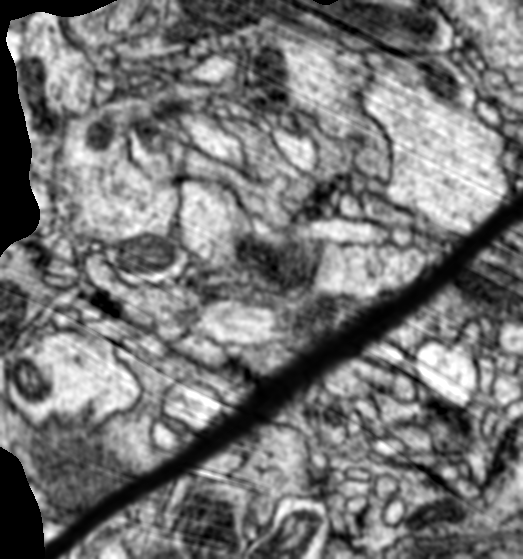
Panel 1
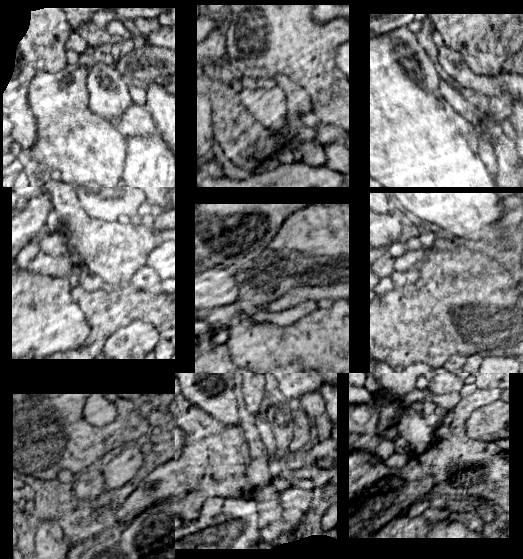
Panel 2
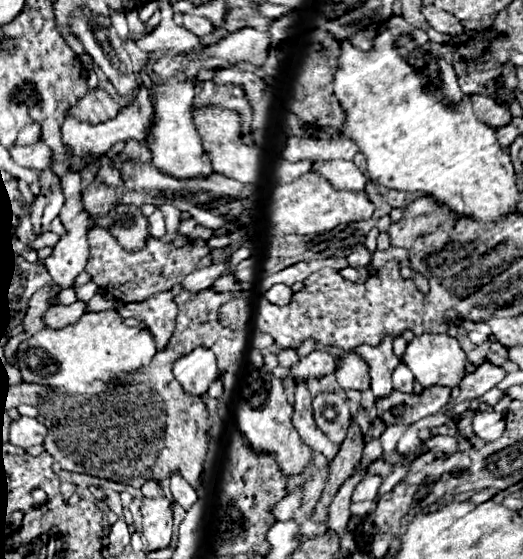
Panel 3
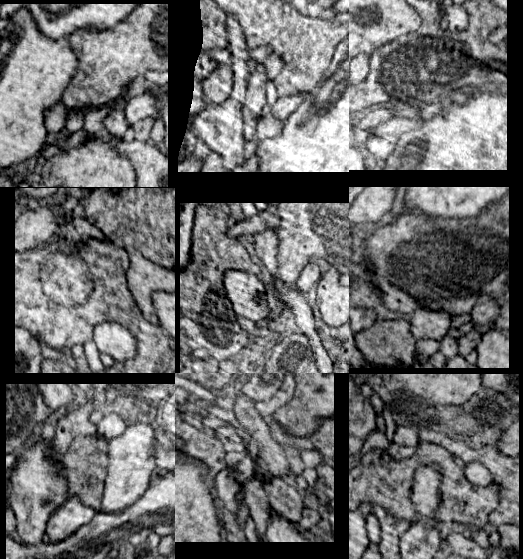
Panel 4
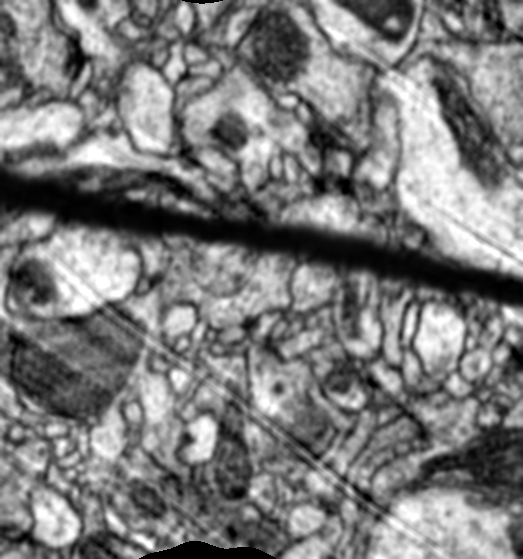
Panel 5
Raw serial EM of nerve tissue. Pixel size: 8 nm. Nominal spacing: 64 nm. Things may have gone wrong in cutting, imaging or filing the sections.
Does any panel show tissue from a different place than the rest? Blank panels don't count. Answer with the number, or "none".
none

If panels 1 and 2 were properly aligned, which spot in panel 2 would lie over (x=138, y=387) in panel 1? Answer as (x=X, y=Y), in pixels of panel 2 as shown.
(x=86, y=327)

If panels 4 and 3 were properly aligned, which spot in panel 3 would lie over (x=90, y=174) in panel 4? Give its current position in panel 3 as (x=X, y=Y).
(x=319, y=205)

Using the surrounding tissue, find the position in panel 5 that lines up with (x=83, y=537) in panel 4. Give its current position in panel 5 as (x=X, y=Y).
(x=198, y=177)

